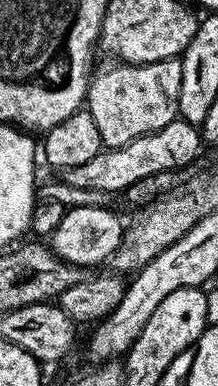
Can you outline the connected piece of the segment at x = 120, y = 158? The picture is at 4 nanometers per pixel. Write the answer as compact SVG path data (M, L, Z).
M177 120L166 124L166 128L142 136L125 146L101 150L100 154L87 164L78 164L78 168L63 171L62 178L74 188L110 192L116 196L121 193L120 190L142 181L143 178L164 174L175 166L190 165L199 156L200 146L202 147L201 131L186 121Z

